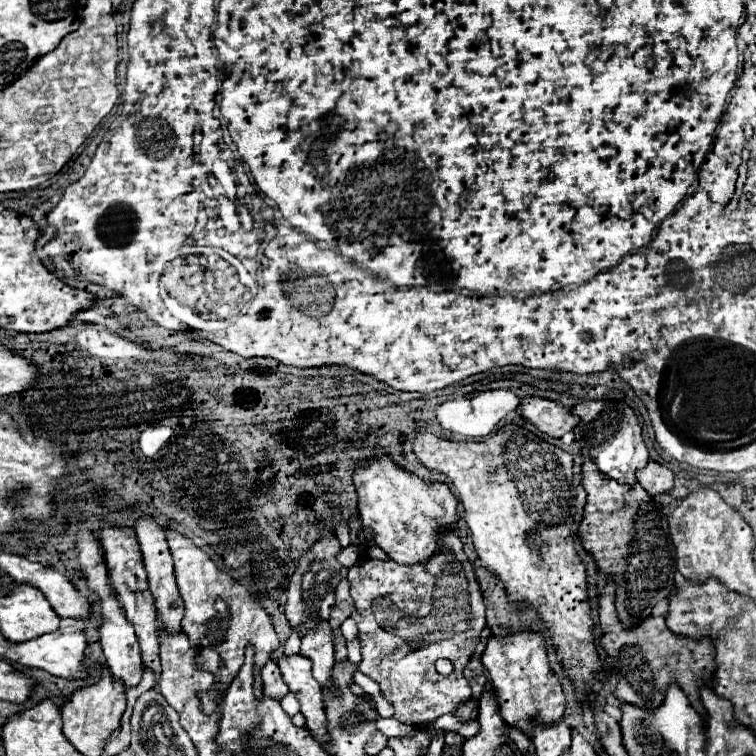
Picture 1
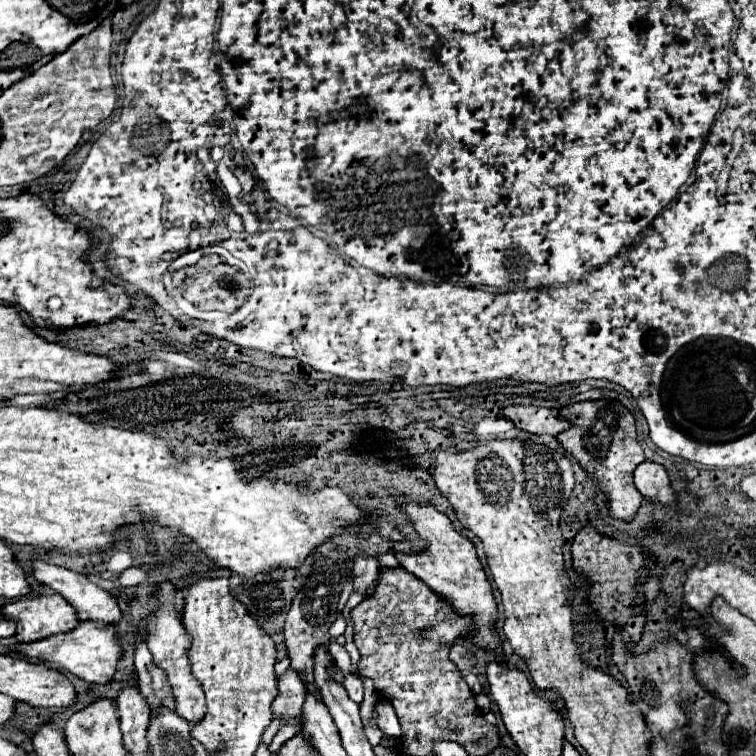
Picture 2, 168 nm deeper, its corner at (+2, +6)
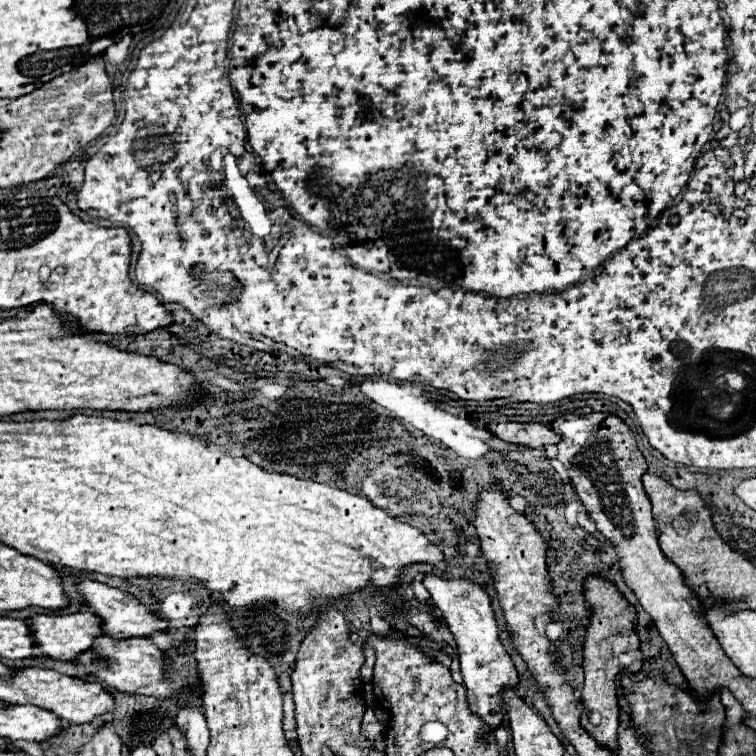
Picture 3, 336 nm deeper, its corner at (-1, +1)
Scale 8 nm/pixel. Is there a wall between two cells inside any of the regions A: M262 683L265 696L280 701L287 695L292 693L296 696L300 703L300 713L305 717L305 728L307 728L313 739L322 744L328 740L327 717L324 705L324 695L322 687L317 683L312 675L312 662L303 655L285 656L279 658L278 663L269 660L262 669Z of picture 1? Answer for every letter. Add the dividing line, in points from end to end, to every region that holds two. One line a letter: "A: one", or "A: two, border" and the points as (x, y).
A: two, border (278, 663), (281, 678), (290, 692)

